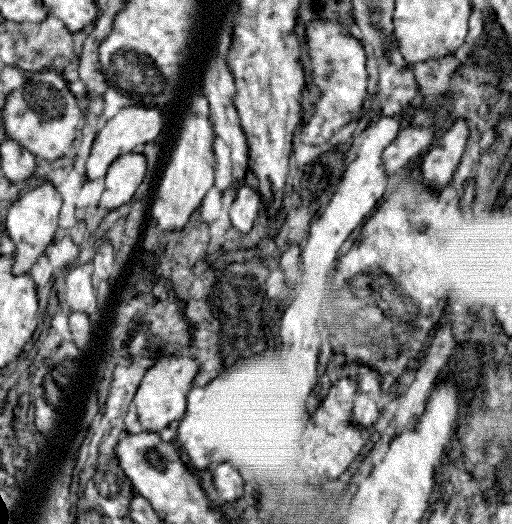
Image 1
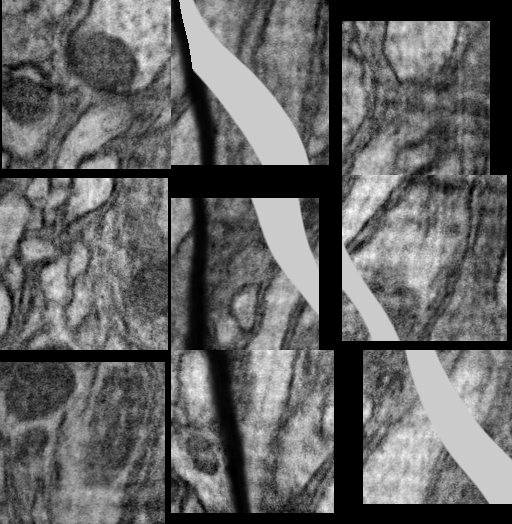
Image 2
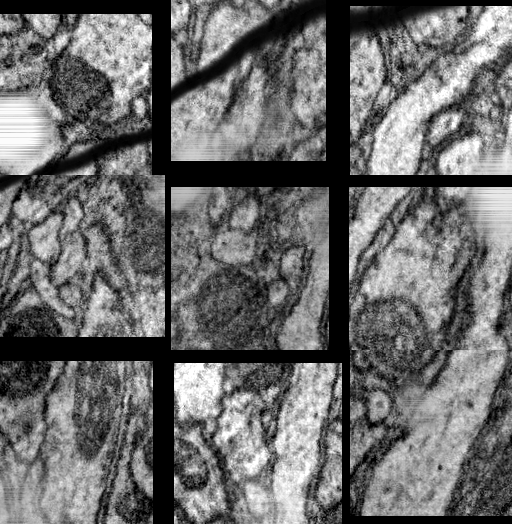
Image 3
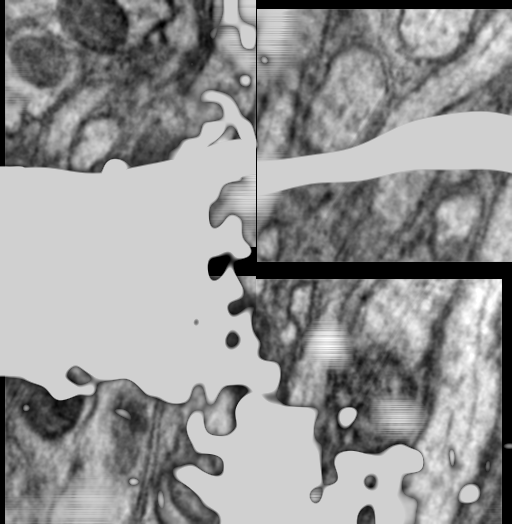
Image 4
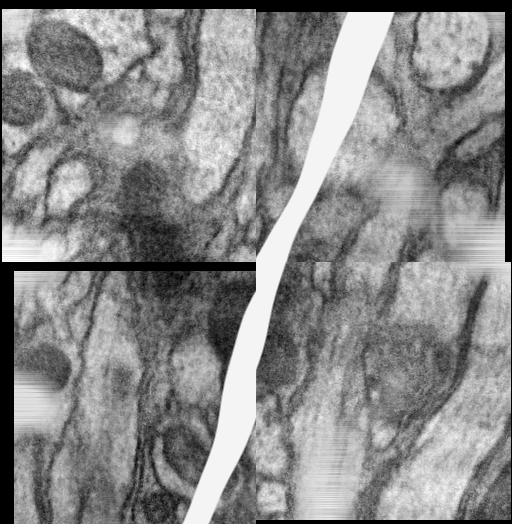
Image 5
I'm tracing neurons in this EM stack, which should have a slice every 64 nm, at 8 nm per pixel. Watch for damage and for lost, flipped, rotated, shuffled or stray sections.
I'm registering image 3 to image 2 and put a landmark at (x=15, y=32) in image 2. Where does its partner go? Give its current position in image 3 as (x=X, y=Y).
(x=3, y=58)

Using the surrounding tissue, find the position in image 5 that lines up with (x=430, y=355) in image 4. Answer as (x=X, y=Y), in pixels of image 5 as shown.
(x=470, y=328)

